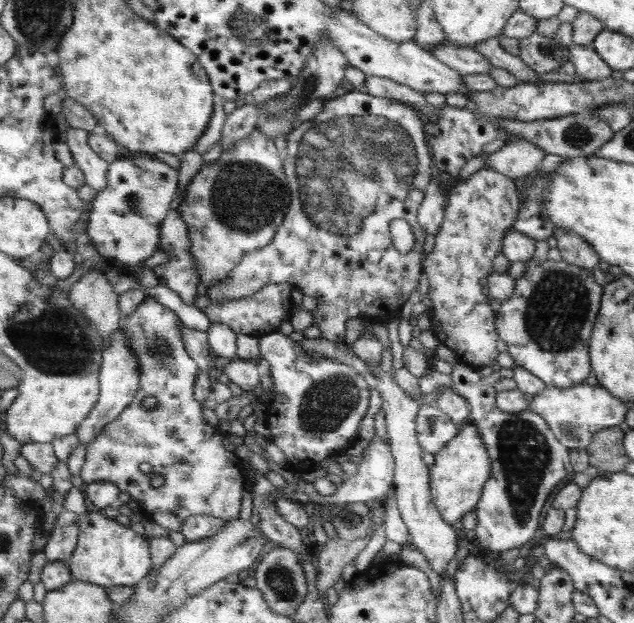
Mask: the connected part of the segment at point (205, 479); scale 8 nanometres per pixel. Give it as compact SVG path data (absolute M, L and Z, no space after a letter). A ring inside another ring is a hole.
M147 295L146 299L134 310L134 313L126 316L123 329L129 333L131 346L133 347L131 350L141 363L140 389L136 392L136 398L132 401L131 406L128 406L127 410L124 410L118 419L112 421L112 423L104 429L103 434L100 435L92 445L88 445L86 448L87 455L85 456L85 464L81 468L80 475L84 485L95 482L109 482L116 484L121 491L126 491L142 507L143 515L154 520L157 524L162 526L162 528L167 530L168 533L181 533L184 519L190 516L213 515L214 517L226 520L227 522L238 519L238 517L240 517L242 499L244 499L244 490L248 487L243 460L240 459L234 451L226 451L226 447L222 445L224 433L222 433L220 429L216 429L216 427L212 427L212 425L207 423L207 420L204 419L204 413L202 413L202 411L204 411L204 409L202 409L203 403L196 400L195 383L201 369L199 364L196 363L196 360L188 353L188 350L185 347L182 331L183 327L179 315L175 311L172 311L170 307L166 307L163 303L160 303L160 300L156 299L154 295ZM160 345L164 345L164 351L170 351L170 353L168 353L168 357L164 357L164 359L158 361L150 349L158 349ZM150 396L155 397L158 402L152 410L146 411L146 409L142 409L142 405L140 404L146 397Z

